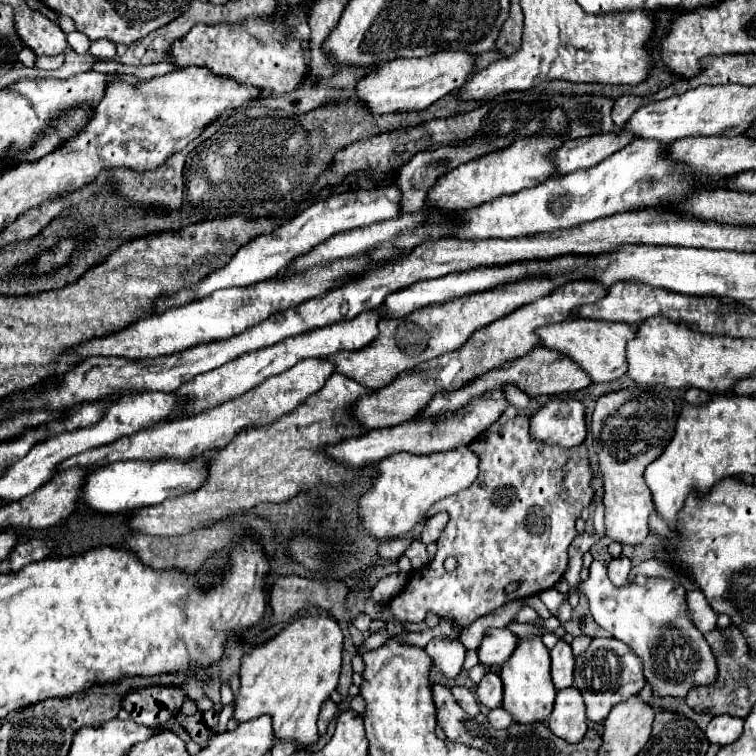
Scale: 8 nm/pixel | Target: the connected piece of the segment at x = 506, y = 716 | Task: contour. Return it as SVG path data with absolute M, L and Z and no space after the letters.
M498 707L498 709L492 709L492 711L488 713L488 721L490 721L490 725L496 727L496 729L506 729L506 727L510 727L510 723L512 723L514 719L512 719L512 715L510 715L506 709Z

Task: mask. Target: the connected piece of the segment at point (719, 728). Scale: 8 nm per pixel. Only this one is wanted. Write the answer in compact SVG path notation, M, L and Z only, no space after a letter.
M718 715L708 723L706 739L712 745L724 747L724 745L734 743L742 735L742 727L744 727L742 719L732 717L732 715Z

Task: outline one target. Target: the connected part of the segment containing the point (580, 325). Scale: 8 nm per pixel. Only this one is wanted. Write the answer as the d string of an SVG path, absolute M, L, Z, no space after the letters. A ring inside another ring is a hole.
M570 319L540 327L536 335L540 337L544 347L568 355L592 377L594 383L602 383L626 375L626 343L638 335L638 329L636 325L628 323L598 323L594 319Z

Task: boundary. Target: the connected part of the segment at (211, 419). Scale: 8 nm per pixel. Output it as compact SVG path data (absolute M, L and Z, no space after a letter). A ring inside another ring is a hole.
M304 359L290 367L288 371L274 375L260 383L258 387L250 389L242 397L230 399L226 403L220 403L218 407L212 407L210 411L202 411L202 415L190 415L190 419L174 419L174 421L162 421L152 425L150 429L142 429L134 433L132 437L120 437L114 443L88 449L80 455L74 455L60 463L58 471L66 471L74 465L82 467L100 467L114 461L128 461L128 459L164 459L164 457L178 457L178 459L190 459L196 455L202 455L212 449L224 449L238 431L250 425L268 425L276 419L284 417L286 413L294 411L302 401L306 401L310 395L320 391L324 387L326 379L336 371L332 361L326 359Z

